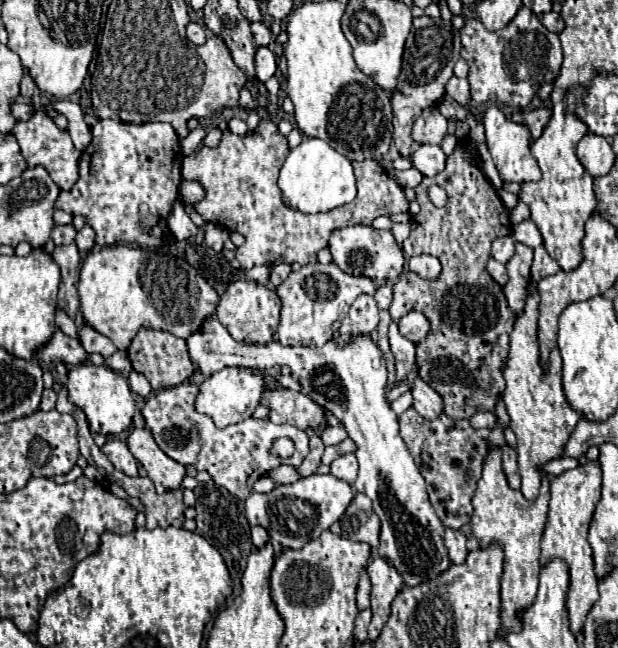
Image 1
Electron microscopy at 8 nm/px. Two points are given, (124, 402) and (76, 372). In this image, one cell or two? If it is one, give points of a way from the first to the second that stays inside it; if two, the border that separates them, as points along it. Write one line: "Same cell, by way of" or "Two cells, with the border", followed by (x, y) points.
Same cell, by way of (96, 398)

